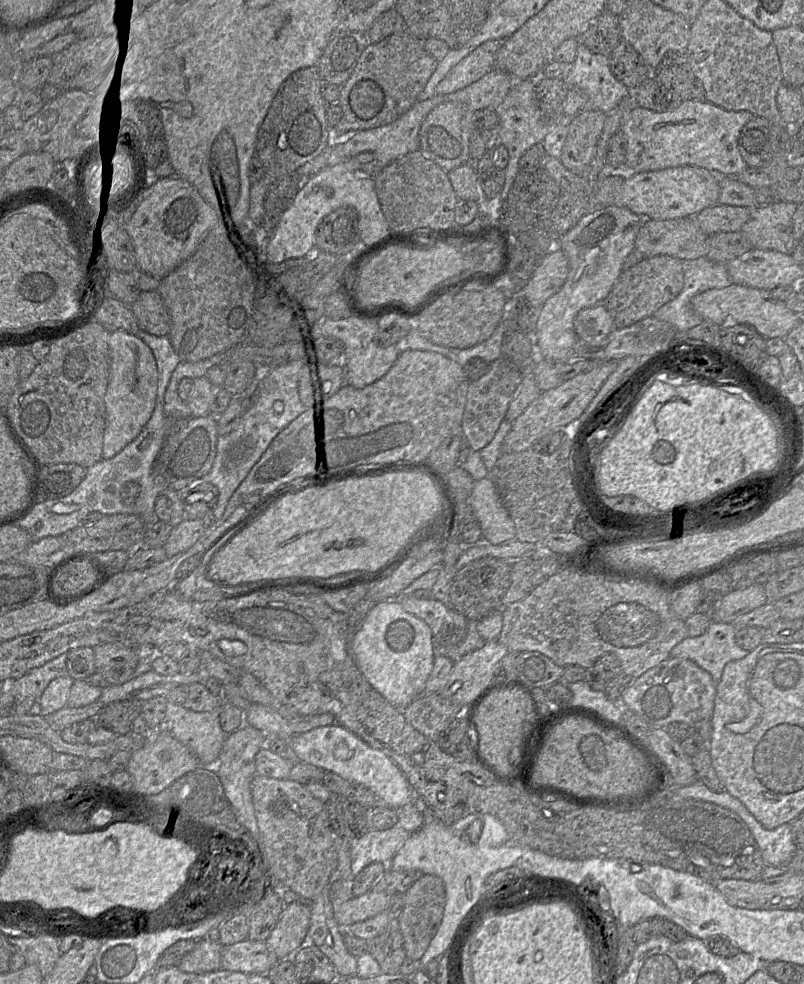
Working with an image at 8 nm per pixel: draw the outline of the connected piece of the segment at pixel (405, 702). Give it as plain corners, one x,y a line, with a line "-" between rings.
399,600
378,602
350,633
350,654
371,687
391,705
405,709
423,695
435,660
430,627
405,612

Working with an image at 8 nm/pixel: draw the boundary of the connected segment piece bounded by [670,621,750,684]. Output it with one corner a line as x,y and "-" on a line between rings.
712,621
702,635
687,637
670,652
670,657
692,660
713,678
720,681
727,663
748,655
747,651
735,641
736,627
733,623

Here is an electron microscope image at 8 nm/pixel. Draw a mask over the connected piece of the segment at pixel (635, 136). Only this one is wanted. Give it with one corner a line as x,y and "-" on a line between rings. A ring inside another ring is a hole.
689,99
681,103
679,106
673,109
665,110
662,112
655,112
650,109
642,108
639,106
633,107
630,113
626,116
625,122
622,125
621,131
624,133
627,139
627,153
626,153
626,167
631,172
646,172
662,170
665,168
678,167
678,166
696,166
707,169
712,175
716,177
734,177
745,171
748,168
747,163
743,160
738,149
738,138
743,126
754,115
748,111
728,111
722,107
719,107
707,100
694,100

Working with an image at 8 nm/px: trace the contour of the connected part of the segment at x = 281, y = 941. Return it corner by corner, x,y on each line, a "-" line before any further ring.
308,902
285,904
274,929
265,941
268,950
278,960
291,958
306,938
310,918

